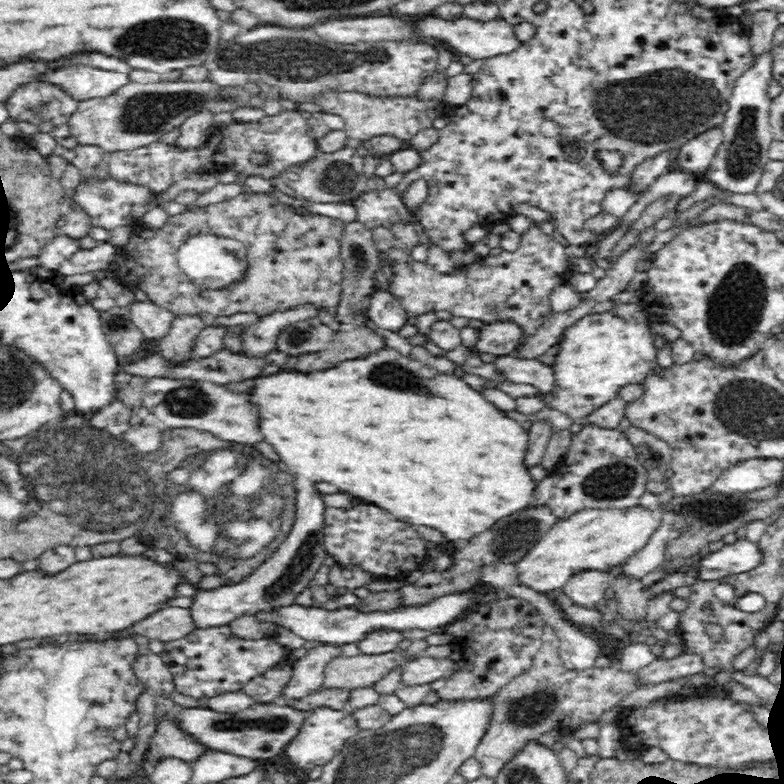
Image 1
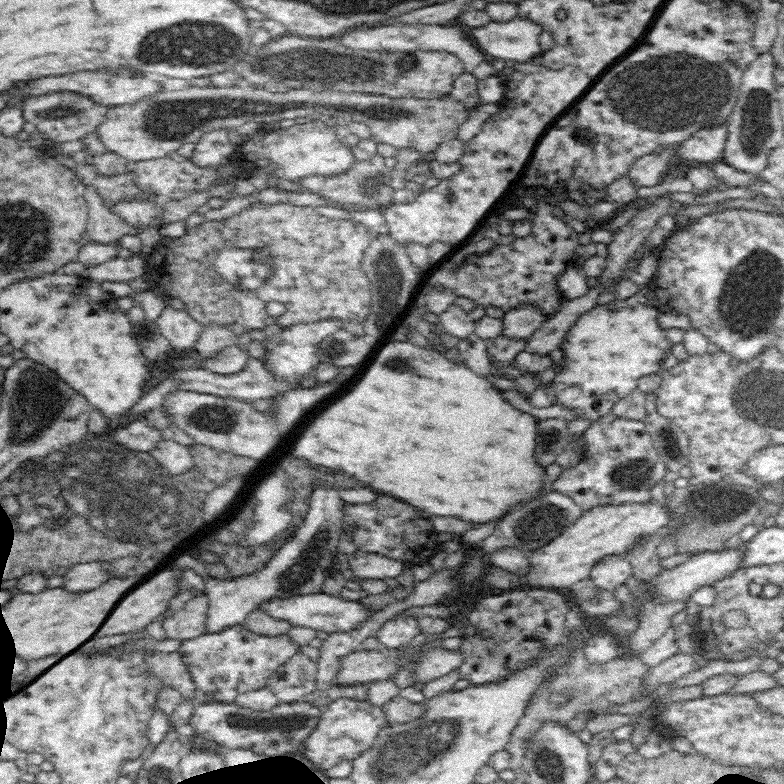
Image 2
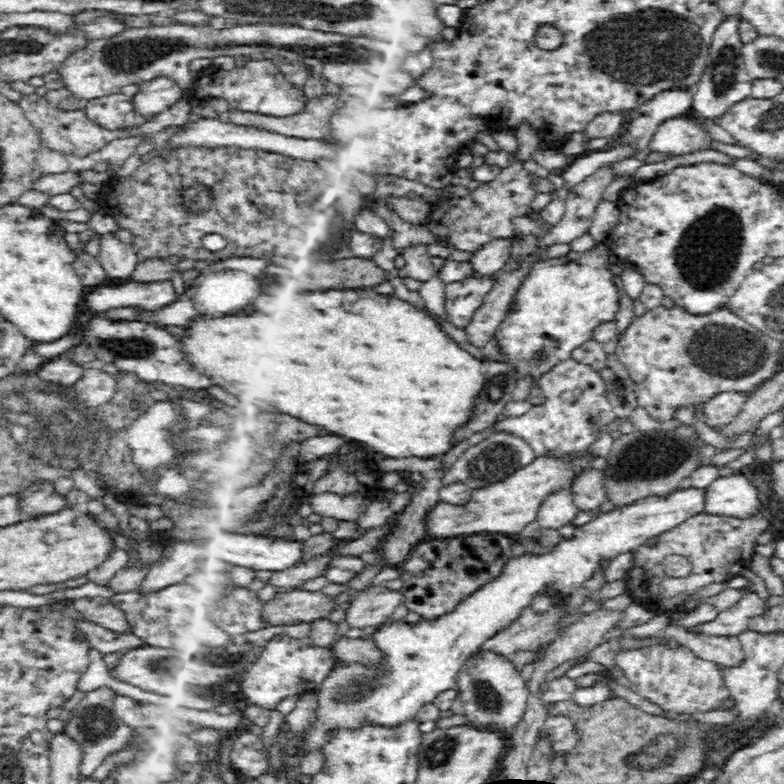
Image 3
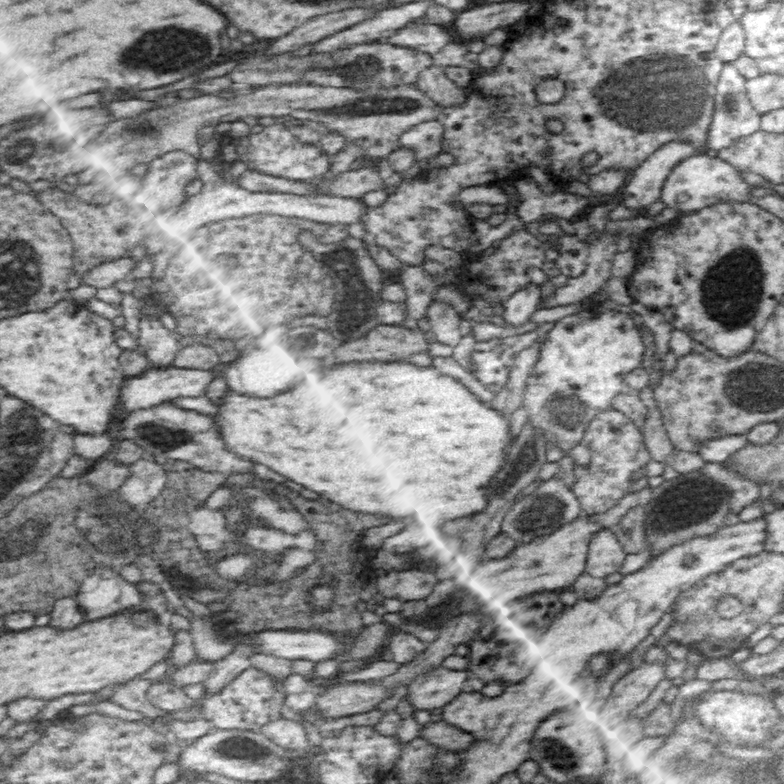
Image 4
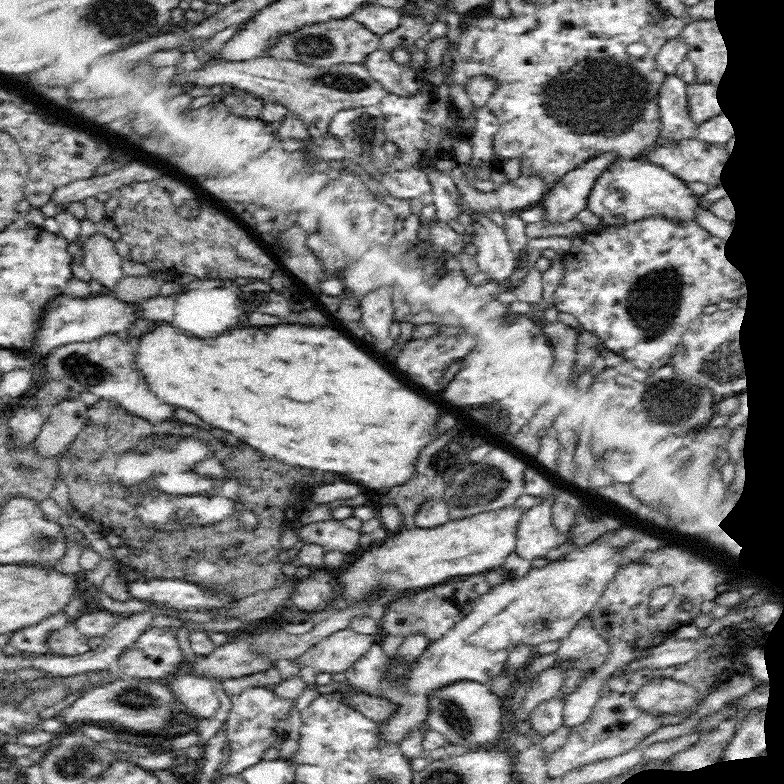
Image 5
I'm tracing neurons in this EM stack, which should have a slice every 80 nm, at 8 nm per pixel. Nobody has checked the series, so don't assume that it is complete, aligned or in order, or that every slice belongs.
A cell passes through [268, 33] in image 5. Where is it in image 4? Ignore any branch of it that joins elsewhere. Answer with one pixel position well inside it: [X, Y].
[388, 21]

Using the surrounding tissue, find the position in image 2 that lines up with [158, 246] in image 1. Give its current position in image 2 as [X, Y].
[187, 256]

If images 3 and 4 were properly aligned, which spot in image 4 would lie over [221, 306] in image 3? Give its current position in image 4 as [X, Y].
[271, 385]

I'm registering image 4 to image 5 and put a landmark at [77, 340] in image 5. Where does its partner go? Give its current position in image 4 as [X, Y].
[137, 409]

